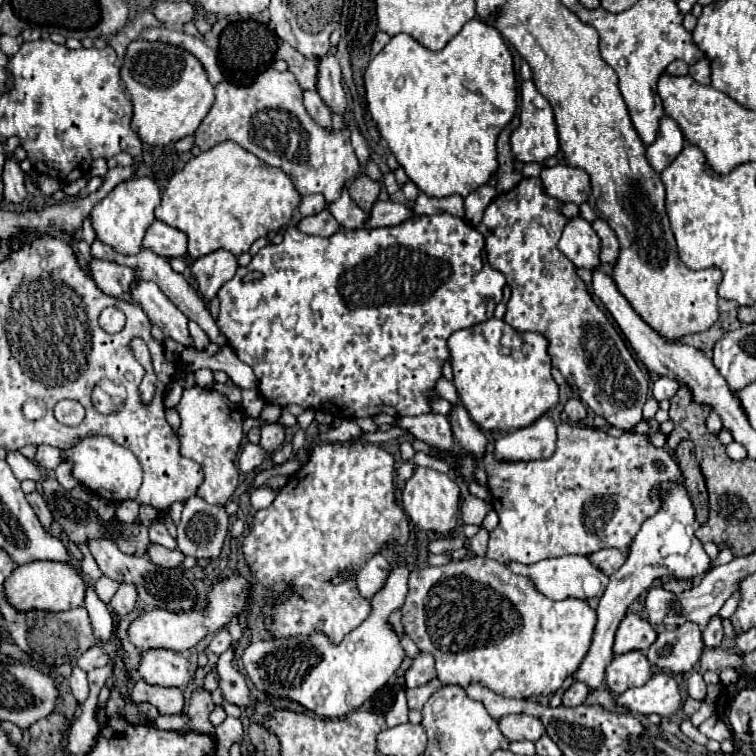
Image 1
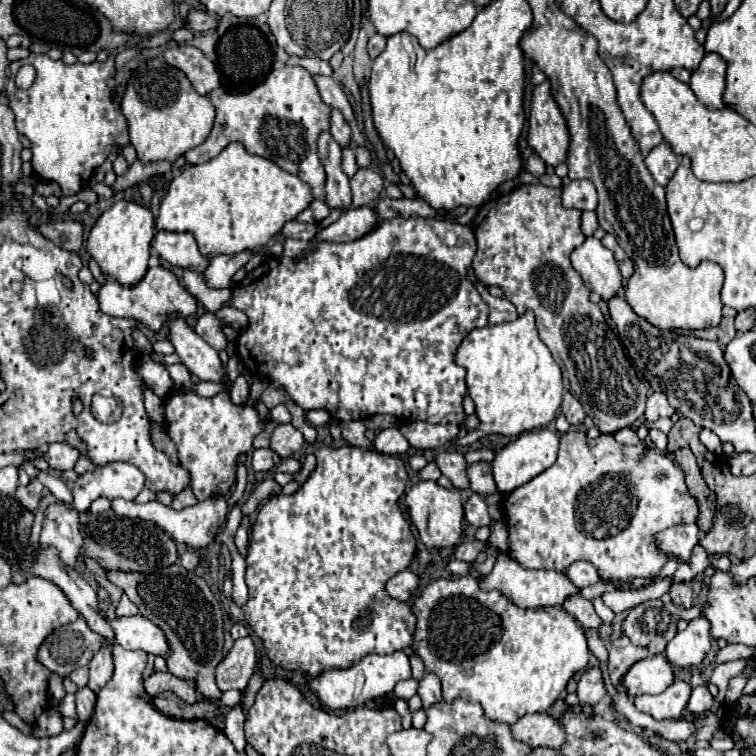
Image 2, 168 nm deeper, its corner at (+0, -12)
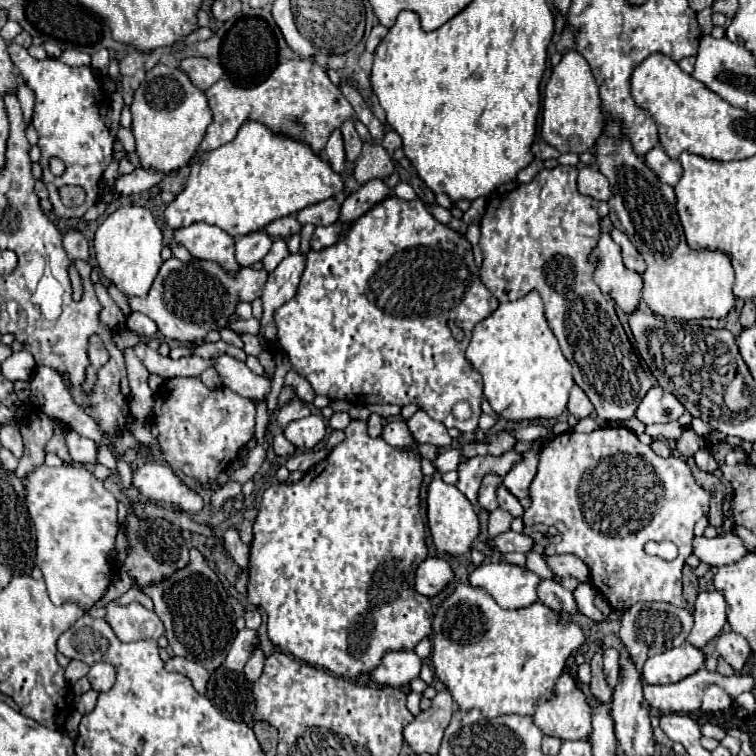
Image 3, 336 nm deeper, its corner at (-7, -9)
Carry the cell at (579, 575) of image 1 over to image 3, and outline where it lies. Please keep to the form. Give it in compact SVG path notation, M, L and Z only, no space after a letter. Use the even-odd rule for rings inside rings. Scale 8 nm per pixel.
M482 563L470 573L470 585L486 589L504 609L522 609L536 603L540 577L512 563Z

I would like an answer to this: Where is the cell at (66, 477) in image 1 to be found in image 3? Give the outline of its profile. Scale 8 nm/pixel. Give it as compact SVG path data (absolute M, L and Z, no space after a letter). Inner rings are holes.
M44 365L38 367L32 379L32 391L38 393L38 397L42 399L42 411L50 419L62 421L68 429L90 437L96 443L102 441L102 433L96 421L80 405L76 405L62 377L54 369L48 369Z

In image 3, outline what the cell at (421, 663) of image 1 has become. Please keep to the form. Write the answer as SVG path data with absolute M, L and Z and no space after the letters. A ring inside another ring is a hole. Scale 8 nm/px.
M442 689L432 699L432 705L428 711L420 711L414 721L410 722L403 730L404 740L414 753L438 753L444 729L450 723L450 717L454 713L456 705L452 701L452 695Z

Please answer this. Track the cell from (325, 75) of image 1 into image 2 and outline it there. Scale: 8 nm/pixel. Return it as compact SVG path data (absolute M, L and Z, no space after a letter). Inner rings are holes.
M337 108L331 110L331 126L329 126L329 132L333 134L333 138L335 138L341 146L347 146L347 144L349 144L351 128L349 128L349 124L345 122L343 114L337 112Z

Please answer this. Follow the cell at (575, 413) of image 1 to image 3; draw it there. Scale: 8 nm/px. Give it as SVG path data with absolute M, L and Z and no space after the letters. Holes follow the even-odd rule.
M574 385L572 391L570 391L568 411L570 411L570 415L574 415L576 419L584 419L584 417L588 417L588 415L594 411L590 399L586 397L586 393L584 393L578 385Z

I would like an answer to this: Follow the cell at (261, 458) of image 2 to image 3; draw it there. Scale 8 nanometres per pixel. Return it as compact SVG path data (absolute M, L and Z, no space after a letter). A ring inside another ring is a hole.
M278 433L274 437L274 453L276 455L292 455L292 453L296 453L296 447L282 433Z

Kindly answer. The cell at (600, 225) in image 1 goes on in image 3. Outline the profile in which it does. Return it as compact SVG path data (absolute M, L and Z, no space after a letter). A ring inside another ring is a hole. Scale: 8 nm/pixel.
M612 229L610 235L612 235L614 243L620 245L620 249L622 249L622 261L624 261L624 265L626 265L628 269L636 271L636 273L644 273L646 263L644 263L642 255L636 251L636 247L630 243L630 239L628 239L622 231L618 231L618 229Z

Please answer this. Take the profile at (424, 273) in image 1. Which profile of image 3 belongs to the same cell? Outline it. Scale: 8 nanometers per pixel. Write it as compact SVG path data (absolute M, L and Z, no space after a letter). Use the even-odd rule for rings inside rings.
M390 195L384 201L376 203L368 213L364 213L362 217L352 221L344 229L342 239L338 243L334 243L334 245L330 245L330 247L326 247L322 251L314 251L314 249L308 251L306 269L302 273L302 279L300 279L300 285L298 285L298 293L276 311L274 321L278 325L278 345L280 345L280 349L286 355L290 355L290 361L292 361L294 369L312 385L314 393L326 395L330 399L348 399L348 401L364 401L364 403L394 403L394 405L400 405L400 407L404 407L408 403L416 403L432 419L442 421L448 429L456 427L462 433L472 433L478 427L478 419L482 415L480 403L482 403L484 395L482 395L482 377L480 377L480 373L476 373L476 369L472 369L470 361L464 357L464 351L468 347L470 333L472 333L474 325L478 325L482 319L486 319L492 313L490 299L492 299L492 295L480 281L480 273L478 273L478 267L474 263L472 247L466 241L466 237L458 235L450 227L446 227L440 221L436 221L420 199L400 201L396 195ZM450 319L464 331L464 339L462 341L456 341L452 337L452 333L448 329L448 321ZM456 401L470 401L472 411L474 411L472 419L468 419L468 421L454 419L452 405Z

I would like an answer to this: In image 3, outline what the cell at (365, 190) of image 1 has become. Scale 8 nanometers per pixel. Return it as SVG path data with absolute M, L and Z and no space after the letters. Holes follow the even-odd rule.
M364 143L362 155L356 161L354 177L360 185L370 179L386 179L394 173L394 163L380 143Z

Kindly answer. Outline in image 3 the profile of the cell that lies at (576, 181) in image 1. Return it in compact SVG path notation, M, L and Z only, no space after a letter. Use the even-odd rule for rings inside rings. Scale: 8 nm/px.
M582 167L578 175L578 191L584 195L590 195L598 201L610 199L610 185L608 179L594 167Z

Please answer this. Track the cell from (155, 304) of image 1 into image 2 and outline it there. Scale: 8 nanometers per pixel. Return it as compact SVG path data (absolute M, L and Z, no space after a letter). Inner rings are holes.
M173 316L167 322L169 326L169 342L173 344L175 352L179 354L181 362L189 368L189 372L201 380L221 382L223 380L223 364L203 338L199 338L191 326L181 316Z

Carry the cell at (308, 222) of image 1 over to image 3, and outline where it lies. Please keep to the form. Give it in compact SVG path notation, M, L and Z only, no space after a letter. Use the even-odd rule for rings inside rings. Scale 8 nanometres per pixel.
M296 215L280 217L276 221L270 221L262 231L266 231L272 237L292 237L294 233L300 233L302 225L296 221Z

